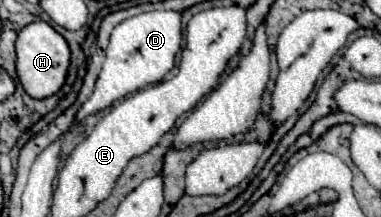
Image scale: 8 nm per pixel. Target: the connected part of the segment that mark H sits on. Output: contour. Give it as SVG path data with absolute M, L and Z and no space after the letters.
M36 20L20 30L16 40L16 56L18 78L32 98L48 98L62 88L70 64L70 48L48 22Z

